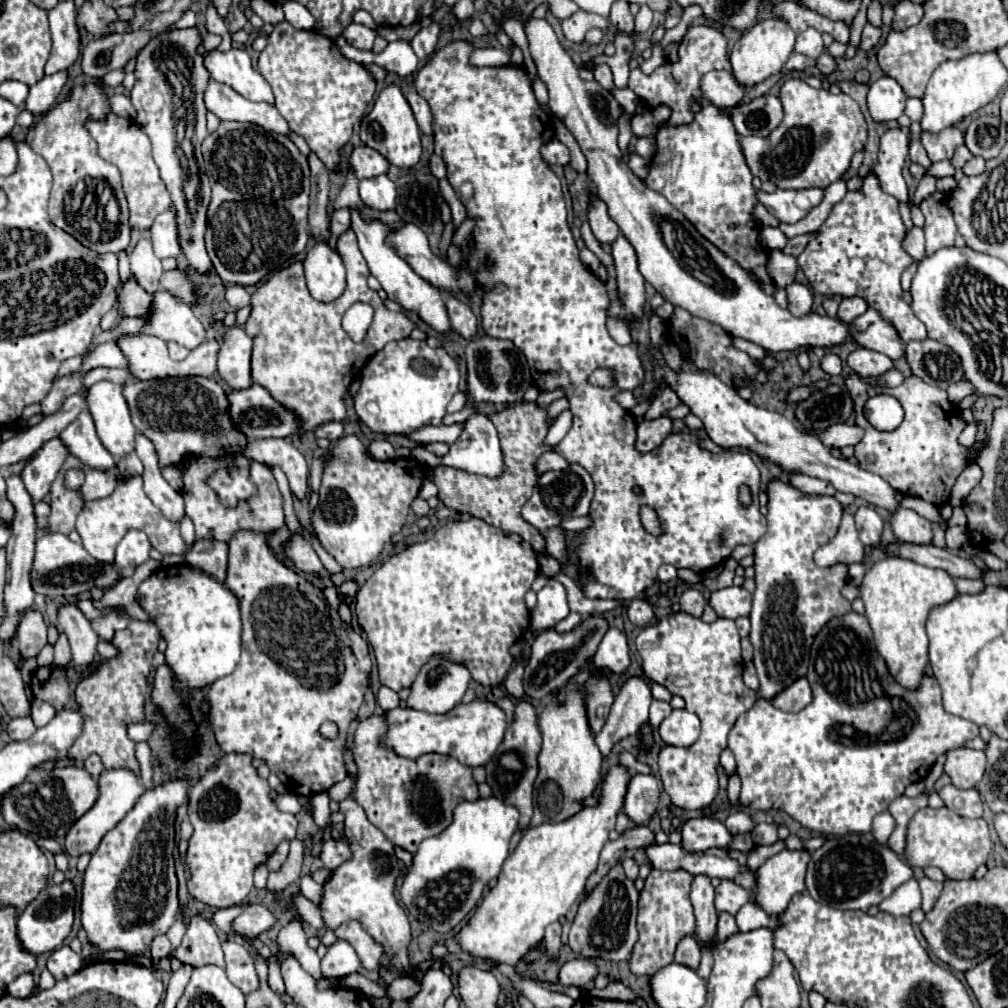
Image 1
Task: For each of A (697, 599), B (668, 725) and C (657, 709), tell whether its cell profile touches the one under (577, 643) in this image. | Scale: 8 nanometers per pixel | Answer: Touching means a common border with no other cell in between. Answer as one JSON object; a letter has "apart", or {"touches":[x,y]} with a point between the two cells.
{"A":"apart","B":"apart","C":"apart"}

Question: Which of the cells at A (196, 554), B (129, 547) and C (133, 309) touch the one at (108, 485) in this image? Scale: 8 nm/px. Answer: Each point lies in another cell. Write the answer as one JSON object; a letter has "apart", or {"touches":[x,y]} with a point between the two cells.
{"A":"apart","B":"apart","C":"apart"}

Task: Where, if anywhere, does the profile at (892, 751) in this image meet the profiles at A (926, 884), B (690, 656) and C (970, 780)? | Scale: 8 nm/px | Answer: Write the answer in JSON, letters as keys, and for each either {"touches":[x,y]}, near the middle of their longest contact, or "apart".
{"A":"apart","B":{"touches":[735,720]},"C":{"touches":[954,747]}}

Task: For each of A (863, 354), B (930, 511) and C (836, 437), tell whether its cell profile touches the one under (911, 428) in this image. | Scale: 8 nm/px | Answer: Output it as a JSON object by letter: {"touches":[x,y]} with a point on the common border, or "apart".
{"A":{"touches":[858,374]},"B":{"touches":[923,499]},"C":{"touches":[861,430]}}

